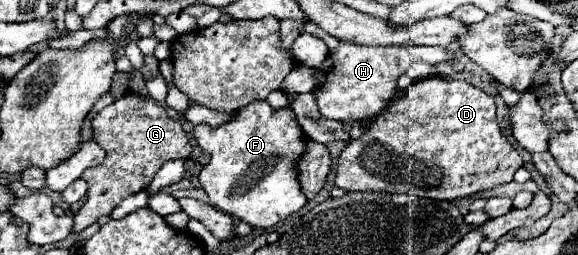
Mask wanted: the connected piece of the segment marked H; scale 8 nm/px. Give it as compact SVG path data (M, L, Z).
M340 41L336 53L328 55L320 69L316 69L314 95L324 117L336 121L362 121L368 117L376 117L390 105L396 95L398 77L406 73L414 61L438 65L454 59L458 59L456 53L440 47L364 47Z

